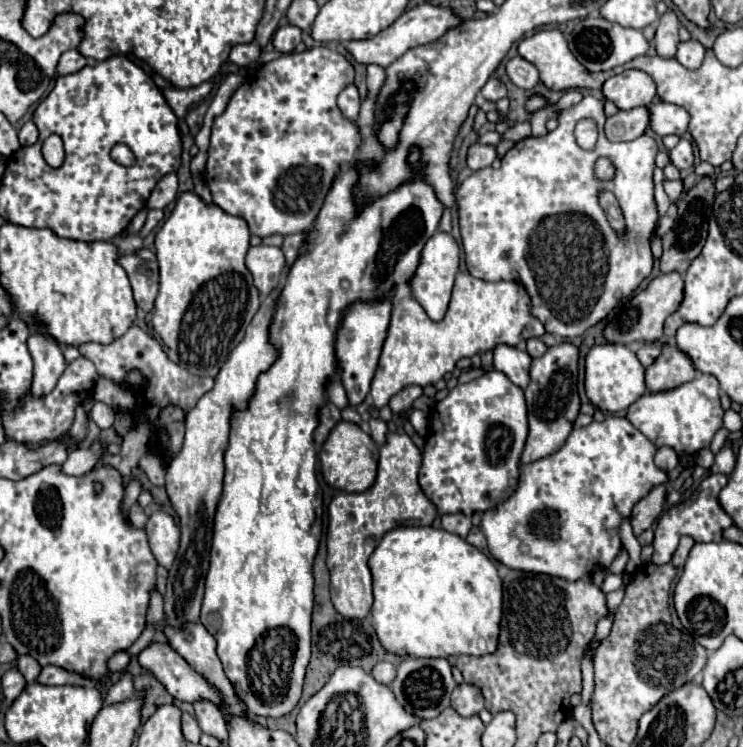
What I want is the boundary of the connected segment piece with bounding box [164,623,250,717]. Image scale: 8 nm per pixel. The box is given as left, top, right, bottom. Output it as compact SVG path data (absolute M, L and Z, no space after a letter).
M190 623L184 629L174 629L170 625L164 625L164 633L172 649L178 651L196 673L202 673L202 677L206 677L210 685L218 685L218 689L226 693L230 709L222 709L224 717L230 717L230 713L246 713L246 717L250 717L244 701L234 693L232 683L222 671L222 663L216 655L214 637L210 637L210 633L204 629L202 623Z

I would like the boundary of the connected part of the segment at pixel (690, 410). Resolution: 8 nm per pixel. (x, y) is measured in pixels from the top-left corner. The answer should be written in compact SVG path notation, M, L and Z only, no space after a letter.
M698 375L694 381L680 385L674 391L646 393L628 407L628 421L640 429L656 447L672 447L678 456L683 452L695 454L704 447L710 447L712 437L722 427L720 407L720 385L714 375Z

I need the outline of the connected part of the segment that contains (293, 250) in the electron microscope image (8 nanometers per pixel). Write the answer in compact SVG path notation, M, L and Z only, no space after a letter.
M296 233L296 235L290 235L290 237L284 239L282 251L284 251L284 257L286 257L286 269L294 263L294 259L296 259L296 255L298 255L298 249L300 249L302 241L304 241L304 233Z

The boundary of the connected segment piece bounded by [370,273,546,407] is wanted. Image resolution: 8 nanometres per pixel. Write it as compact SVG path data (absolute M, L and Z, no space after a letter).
M458 273L456 275L456 283L454 283L452 299L450 299L450 305L448 305L448 313L440 323L430 321L430 317L424 313L424 309L418 305L416 299L412 299L412 297L400 299L392 307L388 337L384 341L384 349L382 349L382 355L380 355L376 375L372 379L370 395L374 399L374 405L376 407L388 405L390 397L400 393L408 385L420 385L420 387L434 385L446 373L454 371L456 363L464 357L474 357L474 355L482 355L486 351L494 351L494 345L516 347L528 335L530 337L542 337L546 333L544 325L530 313L530 305L532 305L530 297L528 297L526 289L520 283L514 283L514 281L488 283L488 281L474 279L470 273Z

